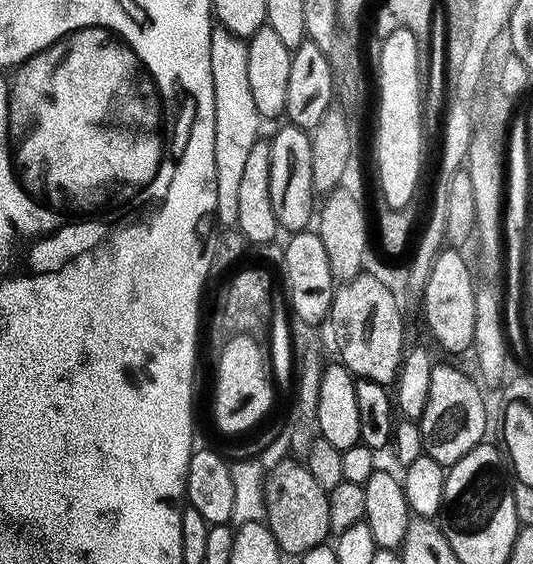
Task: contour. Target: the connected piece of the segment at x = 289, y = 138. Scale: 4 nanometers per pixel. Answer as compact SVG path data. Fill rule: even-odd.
M283 125L271 140L269 197L273 197L273 213L284 232L296 233L308 230L312 226L317 196L313 189L311 135L306 130L292 125Z

